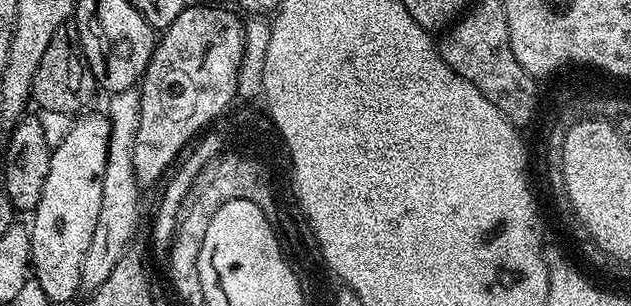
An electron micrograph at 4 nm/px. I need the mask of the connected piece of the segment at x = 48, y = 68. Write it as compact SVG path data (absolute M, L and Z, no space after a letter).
M68 22L57 30L57 34L53 34L53 42L49 42L49 47L41 57L41 66L37 66L37 74L33 74L31 99L47 112L74 117L86 109L83 107L94 98L95 92L97 93L97 85L87 61L83 59L79 32L74 23Z

